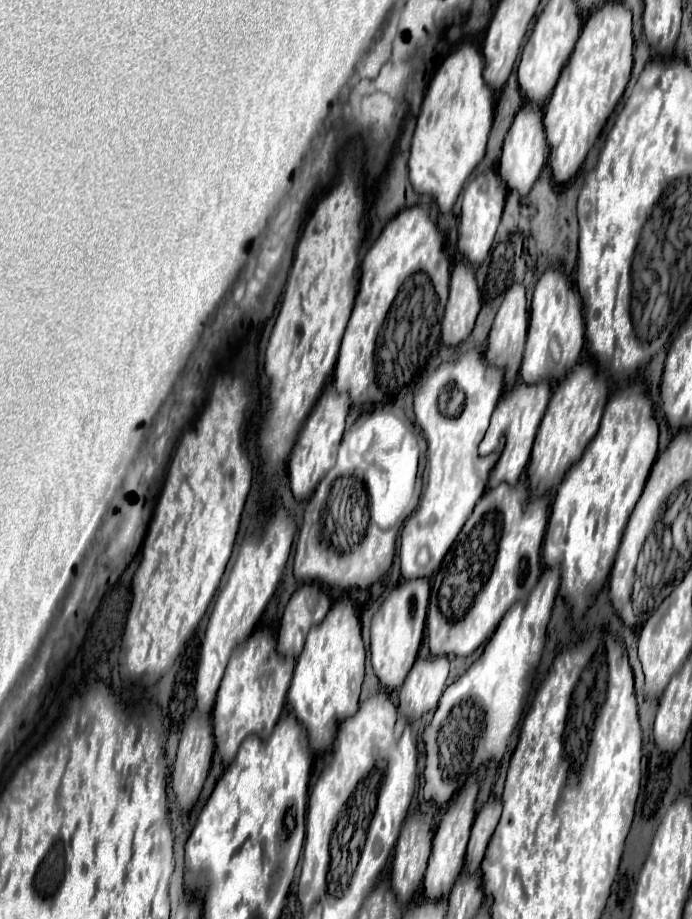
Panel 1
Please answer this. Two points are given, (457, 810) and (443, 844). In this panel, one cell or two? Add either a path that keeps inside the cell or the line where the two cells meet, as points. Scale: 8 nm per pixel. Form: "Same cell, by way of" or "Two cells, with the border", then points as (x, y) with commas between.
Same cell, by way of (442, 842)

